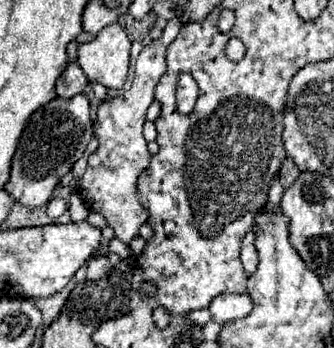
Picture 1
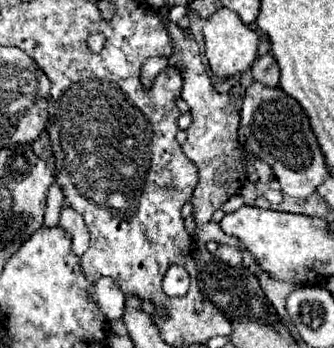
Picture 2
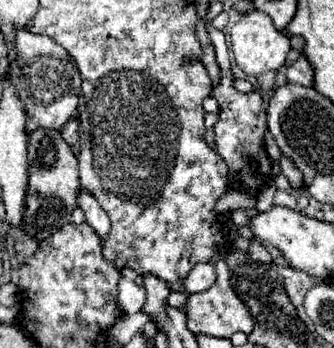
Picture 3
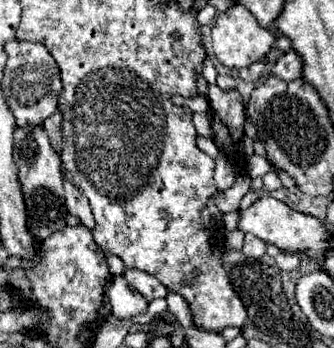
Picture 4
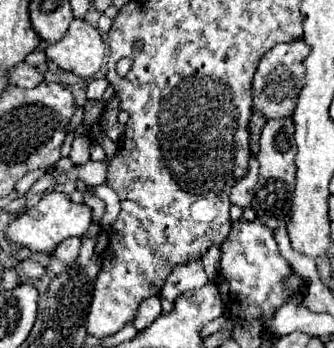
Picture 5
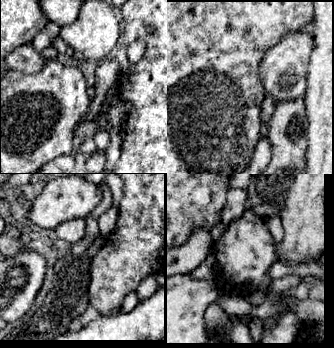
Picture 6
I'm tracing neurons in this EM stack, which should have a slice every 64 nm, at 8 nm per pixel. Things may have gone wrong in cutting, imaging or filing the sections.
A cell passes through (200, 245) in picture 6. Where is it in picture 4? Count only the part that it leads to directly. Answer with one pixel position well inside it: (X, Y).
(148, 287)

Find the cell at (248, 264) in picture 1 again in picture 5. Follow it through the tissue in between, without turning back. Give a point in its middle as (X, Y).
(242, 193)

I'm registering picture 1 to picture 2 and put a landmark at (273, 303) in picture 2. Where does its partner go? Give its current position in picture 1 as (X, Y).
(52, 312)

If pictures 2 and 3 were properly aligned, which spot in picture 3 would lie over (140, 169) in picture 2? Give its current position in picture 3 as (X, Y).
(165, 166)

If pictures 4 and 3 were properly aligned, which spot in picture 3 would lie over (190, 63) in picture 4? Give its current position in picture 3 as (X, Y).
(210, 64)

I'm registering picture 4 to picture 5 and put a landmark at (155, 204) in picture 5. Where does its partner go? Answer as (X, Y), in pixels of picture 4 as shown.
(167, 203)

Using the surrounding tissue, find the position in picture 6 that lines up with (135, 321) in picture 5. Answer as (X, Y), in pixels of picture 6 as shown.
(136, 302)

